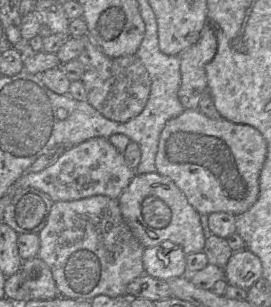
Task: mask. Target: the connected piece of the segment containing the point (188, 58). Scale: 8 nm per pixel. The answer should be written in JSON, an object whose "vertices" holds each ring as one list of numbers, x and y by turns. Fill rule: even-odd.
{"vertices":[[207,24,198,41,180,54,181,84,178,97,185,109,199,109,202,94,207,90,206,65,216,52,216,34]]}

